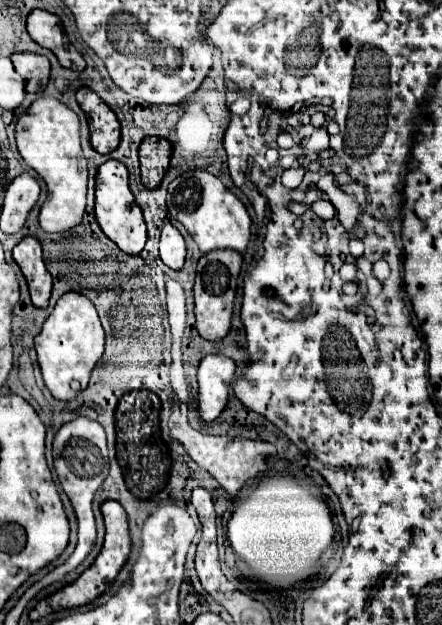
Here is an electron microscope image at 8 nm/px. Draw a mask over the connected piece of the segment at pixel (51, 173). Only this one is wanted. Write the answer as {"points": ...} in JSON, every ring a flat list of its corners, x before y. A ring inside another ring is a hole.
{"points":[[42,96,32,102,26,114,16,122,16,144,24,162,34,168,48,186,46,202,40,208,40,226,44,232,68,232,78,226,86,208,86,158,80,146,80,120,66,104]]}

